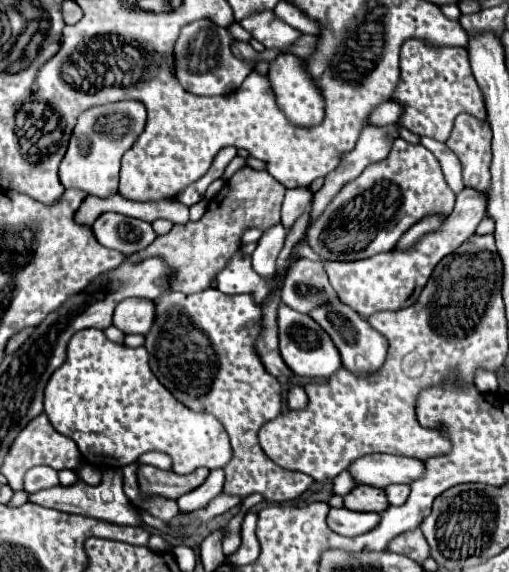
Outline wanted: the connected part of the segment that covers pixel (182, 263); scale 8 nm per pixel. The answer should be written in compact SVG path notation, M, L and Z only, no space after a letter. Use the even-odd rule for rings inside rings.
M241 167L225 183L225 187L209 201L205 215L197 223L189 221L185 225L173 225L173 229L167 235L157 237L153 245L149 245L149 249L127 257L127 261L135 263L159 255L177 271L171 291L199 293L201 289L209 287L209 281L227 265L231 255L239 249L239 239L245 229L257 227L265 231L277 225L285 191L287 189L277 179L273 179L267 171Z

